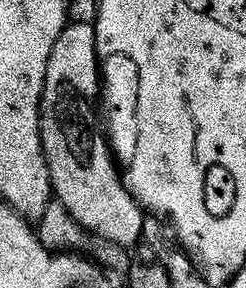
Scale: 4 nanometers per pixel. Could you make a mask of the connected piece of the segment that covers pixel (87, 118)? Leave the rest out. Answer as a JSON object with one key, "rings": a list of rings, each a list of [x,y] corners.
{"rings":[[[70,24],[62,31],[60,40],[56,40],[56,48],[52,48],[52,56],[48,60],[48,72],[44,80],[44,88],[42,89],[42,105],[40,107],[40,121],[42,123],[42,151],[46,157],[46,163],[50,169],[50,182],[54,185],[53,197],[57,201],[64,204],[64,208],[68,208],[68,212],[72,216],[72,220],[76,220],[76,224],[80,224],[91,235],[103,238],[106,242],[111,242],[114,246],[134,246],[137,247],[142,242],[142,229],[146,223],[147,215],[134,197],[131,196],[130,190],[126,187],[123,175],[120,173],[119,163],[116,161],[115,155],[112,153],[111,143],[108,141],[107,135],[98,127],[98,114],[100,110],[100,63],[98,60],[98,49],[96,48],[96,32],[93,26],[88,24]]]}

